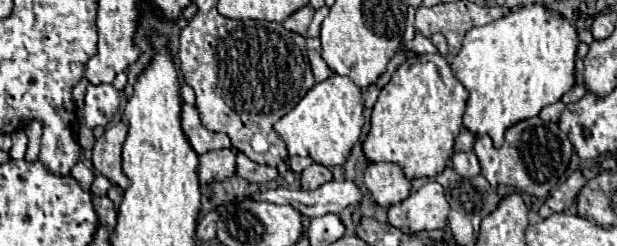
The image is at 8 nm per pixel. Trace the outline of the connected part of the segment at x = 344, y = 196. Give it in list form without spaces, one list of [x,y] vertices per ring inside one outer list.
[[[332,180],[312,192],[276,188],[276,190],[258,192],[252,198],[274,202],[274,204],[290,204],[298,212],[302,212],[310,218],[316,218],[316,216],[324,216],[328,212],[340,214],[348,206],[358,206],[364,198],[364,192],[352,180]]]

